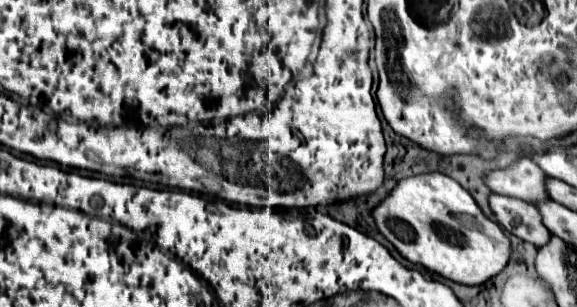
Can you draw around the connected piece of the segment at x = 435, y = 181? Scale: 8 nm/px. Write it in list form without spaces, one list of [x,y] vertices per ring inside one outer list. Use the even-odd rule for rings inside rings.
[[[444,173],[406,177],[372,209],[372,217],[378,231],[404,259],[462,285],[488,281],[504,269],[510,257],[510,241],[500,225],[484,217],[476,201]],[[388,219],[398,221],[398,225],[386,225]]]

